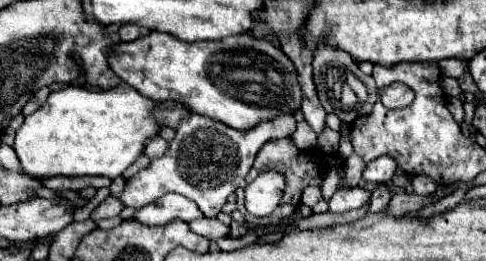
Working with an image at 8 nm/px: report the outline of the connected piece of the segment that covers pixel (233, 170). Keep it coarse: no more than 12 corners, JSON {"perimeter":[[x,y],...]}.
{"perimeter":[[190,114],[162,158],[126,180],[140,208],[168,192],[216,218],[292,114],[248,132]]}

